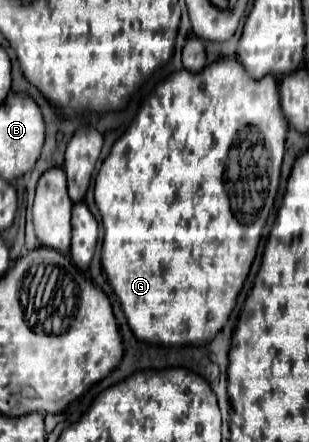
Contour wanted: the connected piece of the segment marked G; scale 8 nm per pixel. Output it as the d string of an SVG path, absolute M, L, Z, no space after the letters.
M221 58L201 70L199 74L191 74L187 70L175 72L167 82L163 82L155 94L141 106L139 114L131 122L129 130L113 144L111 154L105 158L97 178L95 178L95 204L99 208L103 228L105 228L105 240L103 240L103 270L107 274L107 280L117 294L121 308L125 312L125 318L129 322L129 328L139 340L153 342L153 344L165 344L165 346L201 346L211 342L227 324L237 296L247 280L247 274L251 270L251 264L257 254L257 246L261 240L261 230L267 220L267 212L271 210L273 198L277 194L279 186L279 174L281 174L281 162L283 162L283 150L285 150L285 136L287 136L287 122L283 122L283 114L279 114L279 90L277 90L277 80L275 78L263 78L263 82L255 82L243 66L239 66L237 58Z

